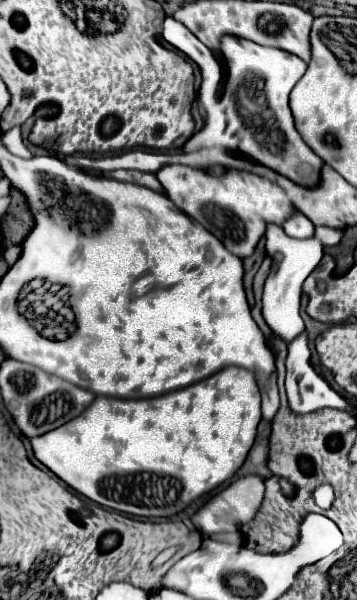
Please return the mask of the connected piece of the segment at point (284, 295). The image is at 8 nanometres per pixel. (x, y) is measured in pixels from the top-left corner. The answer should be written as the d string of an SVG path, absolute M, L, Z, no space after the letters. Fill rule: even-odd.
M268 225L266 227L266 253L272 257L272 271L264 285L264 297L262 297L262 315L266 321L279 323L279 337L286 344L304 329L304 322L300 315L300 295L302 295L302 283L304 279L316 269L316 265L322 259L322 243L312 239L292 239L288 237L282 227Z

